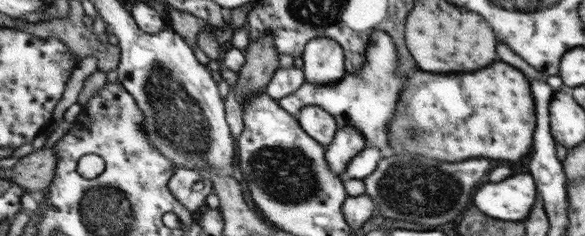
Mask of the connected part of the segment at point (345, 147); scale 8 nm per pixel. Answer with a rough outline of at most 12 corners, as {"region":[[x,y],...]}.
{"region":[[354,125],[336,127],[326,148],[330,171],[344,177],[366,147]]}

